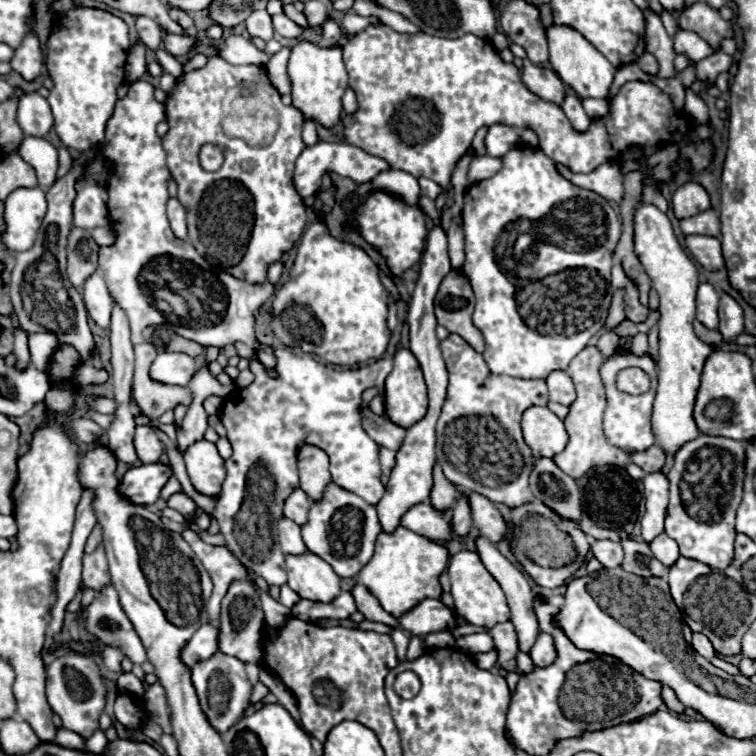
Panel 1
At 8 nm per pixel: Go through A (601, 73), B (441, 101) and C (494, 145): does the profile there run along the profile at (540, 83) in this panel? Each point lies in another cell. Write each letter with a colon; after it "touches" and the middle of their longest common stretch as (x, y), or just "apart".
A: touches (558, 75)
B: touches (535, 93)
C: apart

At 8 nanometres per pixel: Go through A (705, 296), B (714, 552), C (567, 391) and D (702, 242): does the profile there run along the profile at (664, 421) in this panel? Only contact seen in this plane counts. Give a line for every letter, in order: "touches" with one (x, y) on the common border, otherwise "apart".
A: touches (695, 299)
B: touches (686, 444)
C: apart
D: touches (691, 256)

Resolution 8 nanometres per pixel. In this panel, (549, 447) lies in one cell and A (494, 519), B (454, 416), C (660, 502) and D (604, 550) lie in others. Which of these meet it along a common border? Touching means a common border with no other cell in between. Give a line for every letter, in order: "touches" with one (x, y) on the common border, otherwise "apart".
A: apart
B: touches (522, 430)
C: apart
D: apart

